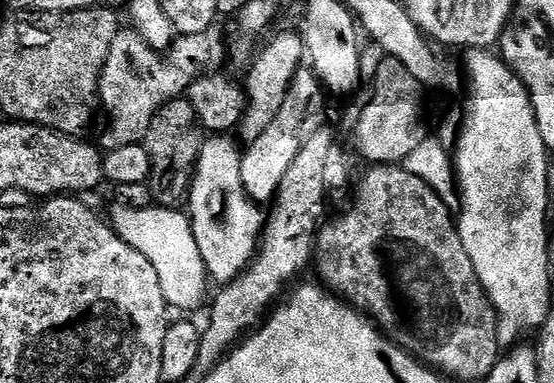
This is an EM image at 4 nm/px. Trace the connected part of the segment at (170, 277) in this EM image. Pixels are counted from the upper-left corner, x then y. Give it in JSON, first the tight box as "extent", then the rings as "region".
{"extent":[111,206,207,314],"region":[[[117,206],[111,217],[113,228],[151,266],[155,266],[155,274],[159,274],[159,286],[163,290],[163,298],[170,309],[181,314],[189,314],[205,300],[205,284],[207,273],[203,266],[203,254],[199,254],[199,246],[195,246],[195,234],[189,224],[188,215],[173,206],[150,206],[147,208],[131,208]]]}

